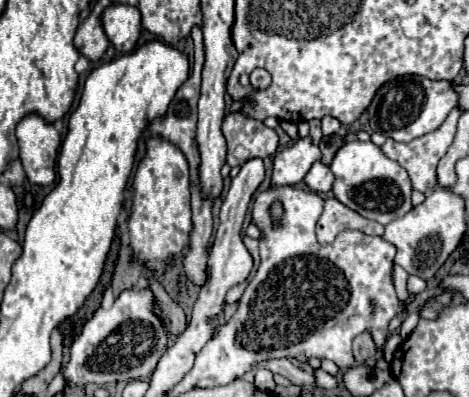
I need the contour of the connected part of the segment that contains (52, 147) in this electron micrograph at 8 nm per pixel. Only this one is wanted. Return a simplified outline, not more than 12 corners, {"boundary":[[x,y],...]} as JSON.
{"boundary":[[40,116],[20,120],[16,138],[26,178],[56,180],[62,142]]}

